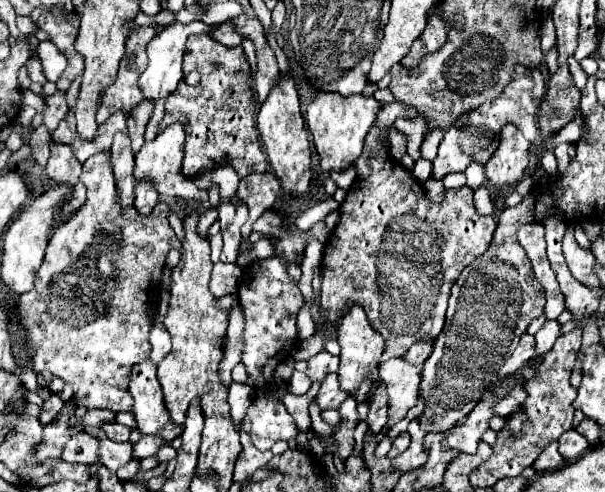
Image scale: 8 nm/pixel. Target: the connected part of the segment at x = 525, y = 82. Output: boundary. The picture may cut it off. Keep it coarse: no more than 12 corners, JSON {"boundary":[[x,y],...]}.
{"boundary":[[515,66],[501,98],[461,116],[439,146],[433,178],[485,164],[505,122],[533,142],[547,84]]}

